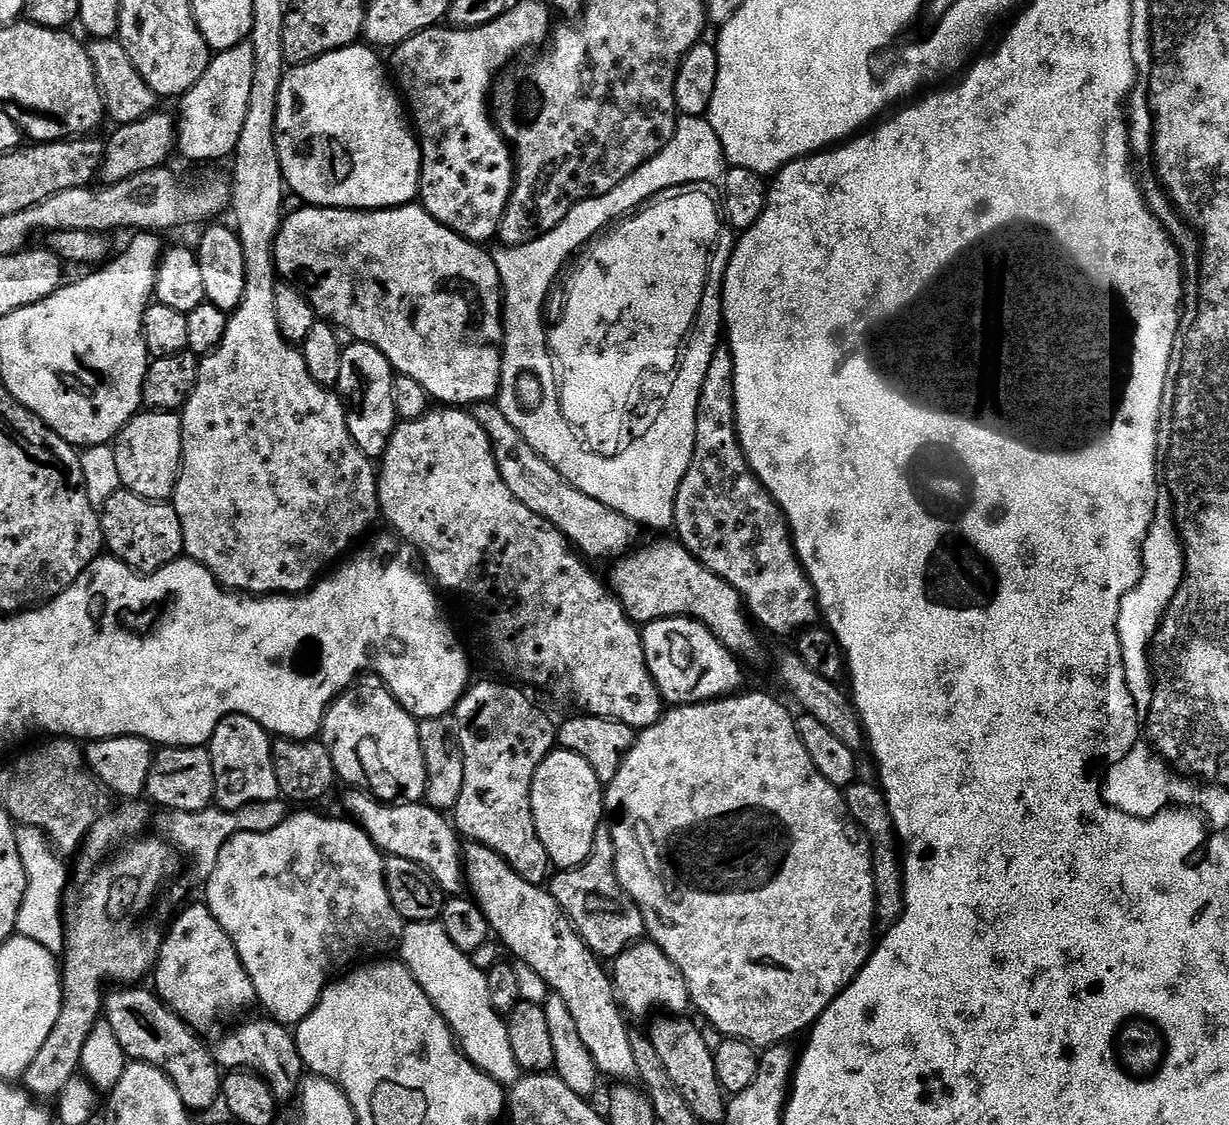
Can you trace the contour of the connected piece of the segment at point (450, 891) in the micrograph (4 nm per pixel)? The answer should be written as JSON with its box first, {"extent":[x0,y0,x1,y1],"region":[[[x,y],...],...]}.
{"extent":[344,790,466,897],"region":[[[348,790],[344,796],[344,808],[349,817],[372,839],[374,846],[385,857],[406,858],[422,866],[438,882],[438,886],[449,897],[461,895],[466,888],[464,875],[464,853],[462,840],[453,821],[443,812],[436,812],[423,802],[419,804],[386,804],[375,796]]]}

